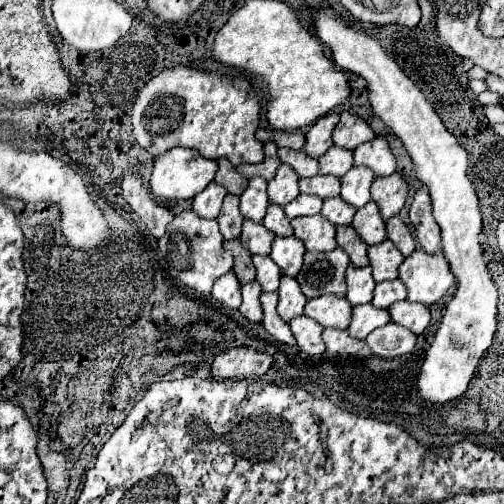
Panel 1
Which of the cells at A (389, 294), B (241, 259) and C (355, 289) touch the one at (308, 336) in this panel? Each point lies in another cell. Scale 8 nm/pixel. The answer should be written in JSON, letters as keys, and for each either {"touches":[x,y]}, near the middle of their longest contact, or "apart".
{"A":"apart","B":"apart","C":"apart"}

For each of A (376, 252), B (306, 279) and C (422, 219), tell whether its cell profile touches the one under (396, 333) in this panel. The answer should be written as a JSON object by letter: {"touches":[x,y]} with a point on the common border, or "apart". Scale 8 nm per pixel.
{"A":"apart","B":"apart","C":"apart"}

